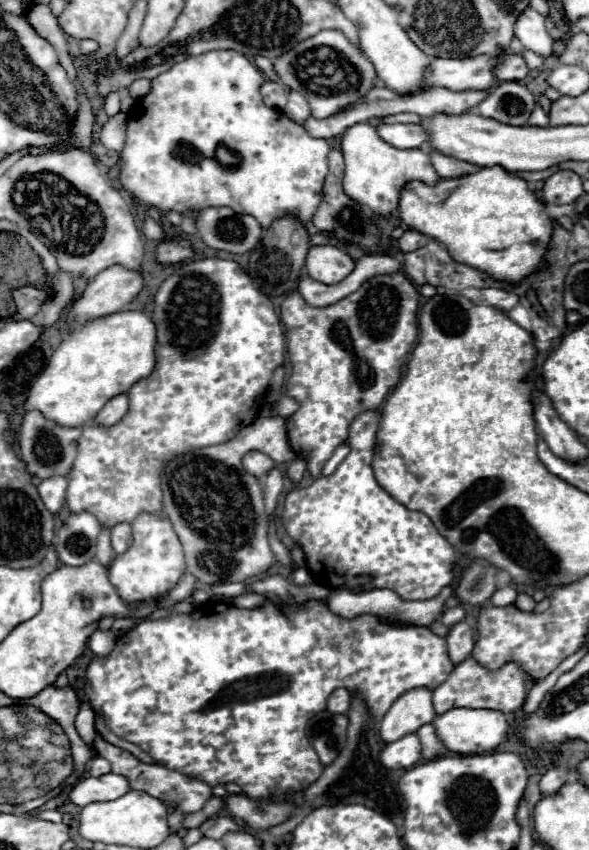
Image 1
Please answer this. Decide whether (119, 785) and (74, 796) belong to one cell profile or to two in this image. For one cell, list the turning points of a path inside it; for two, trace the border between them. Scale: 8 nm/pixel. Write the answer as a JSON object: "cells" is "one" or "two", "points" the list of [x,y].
{"cells":"one","points":[[100,787]]}

